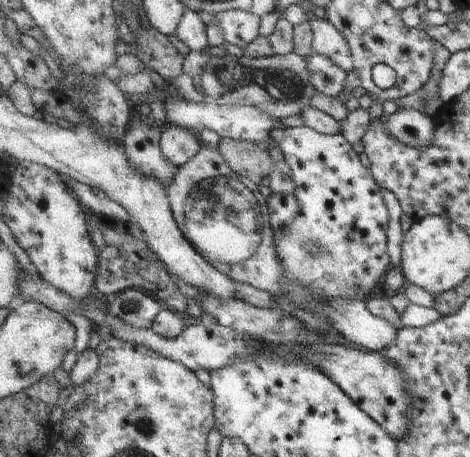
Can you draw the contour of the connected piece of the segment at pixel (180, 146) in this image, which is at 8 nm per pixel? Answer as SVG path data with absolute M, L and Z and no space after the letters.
M174 125L163 129L160 148L178 168L189 163L203 149L198 135Z

